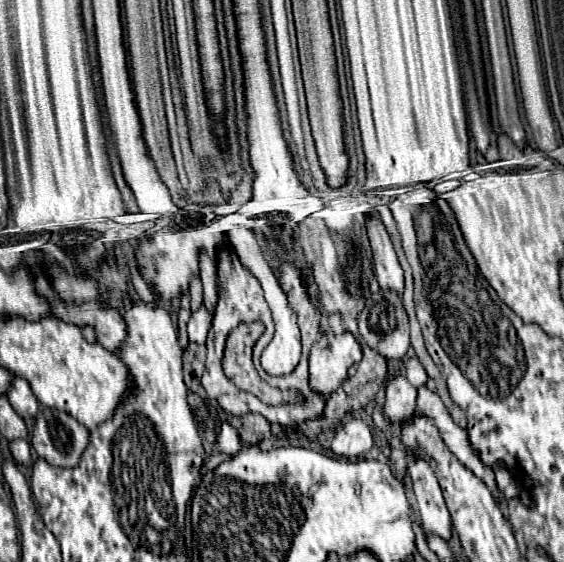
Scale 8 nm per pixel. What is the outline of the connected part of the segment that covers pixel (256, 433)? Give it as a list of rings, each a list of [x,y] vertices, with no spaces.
[[[247,414],[247,416],[229,416],[229,424],[237,430],[243,444],[255,444],[261,440],[271,440],[273,432],[269,422],[261,414]]]

